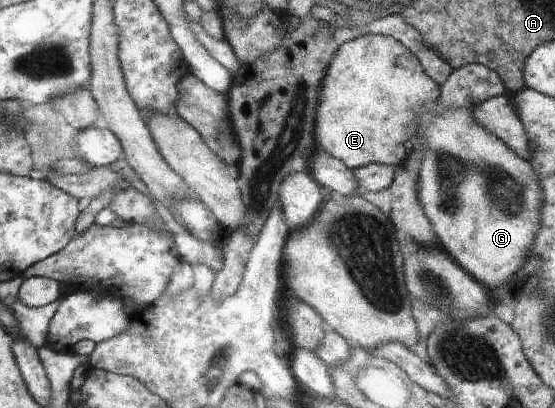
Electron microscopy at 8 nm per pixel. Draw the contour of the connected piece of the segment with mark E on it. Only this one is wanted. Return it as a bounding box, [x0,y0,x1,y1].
[315,34,439,169]

